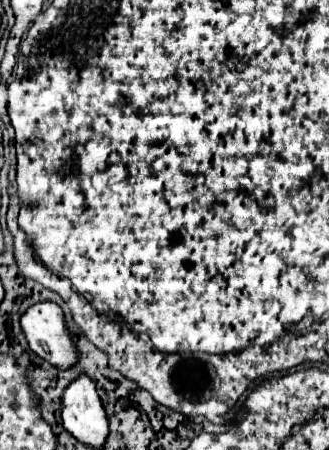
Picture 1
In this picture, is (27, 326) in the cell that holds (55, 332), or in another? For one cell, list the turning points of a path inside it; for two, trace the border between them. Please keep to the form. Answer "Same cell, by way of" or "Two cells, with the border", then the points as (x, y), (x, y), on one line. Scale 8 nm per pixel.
Same cell, by way of (41, 325)

